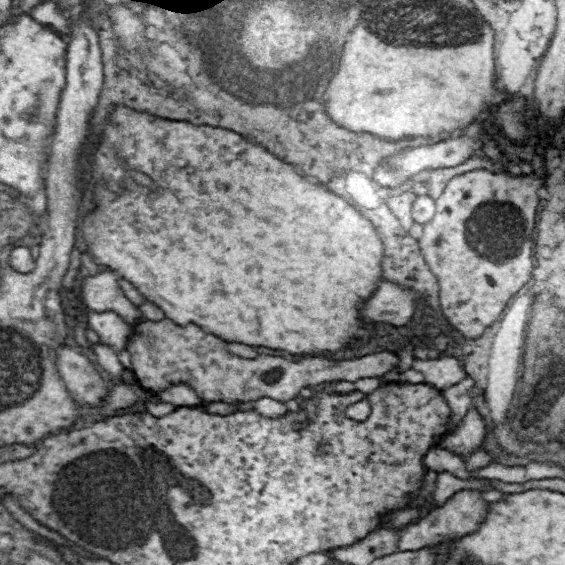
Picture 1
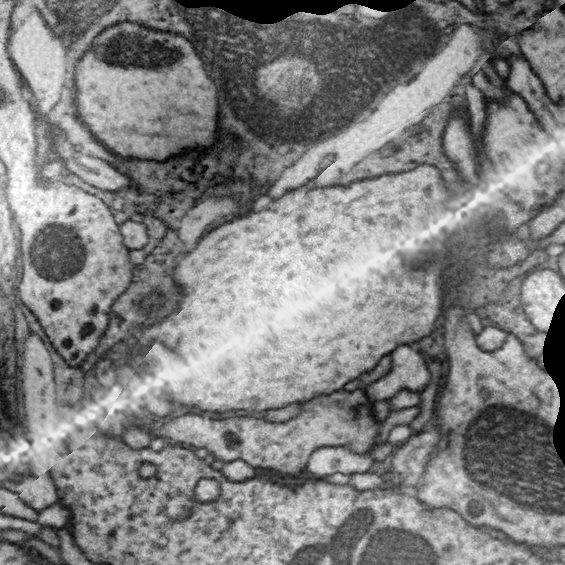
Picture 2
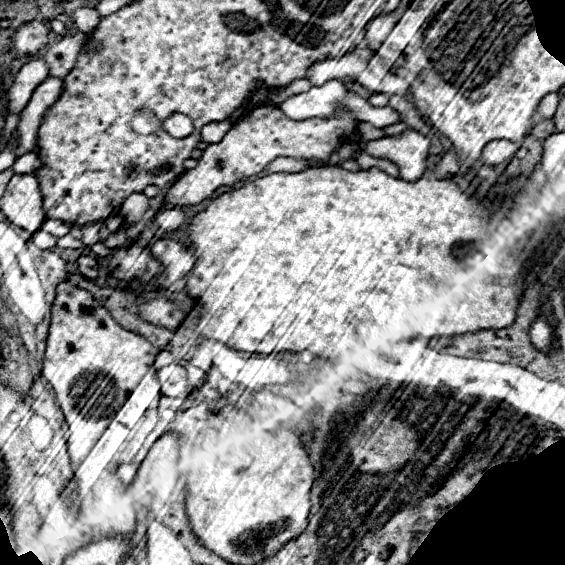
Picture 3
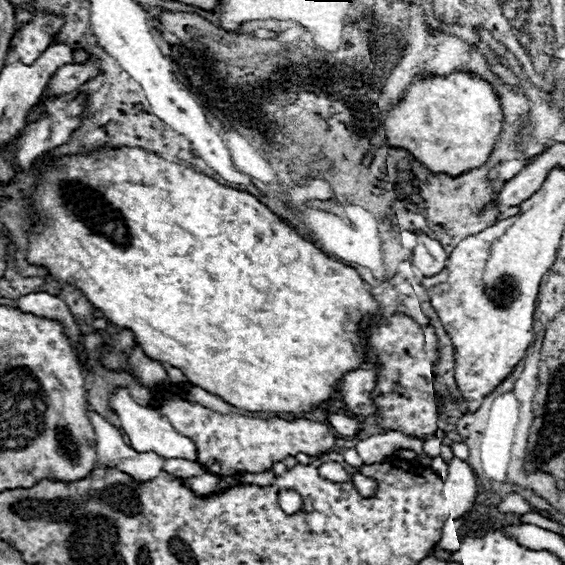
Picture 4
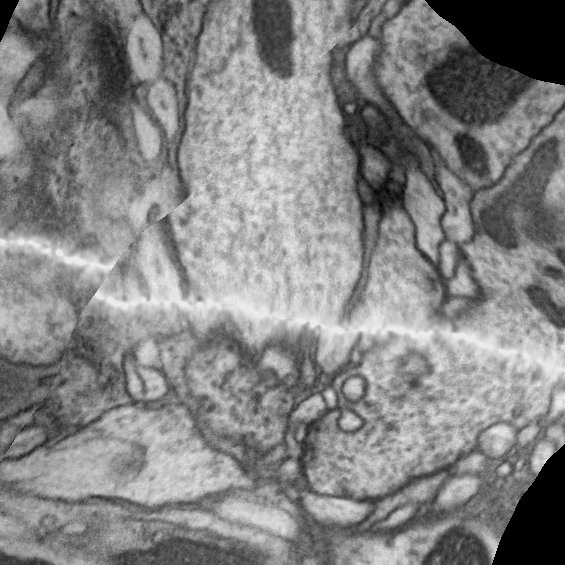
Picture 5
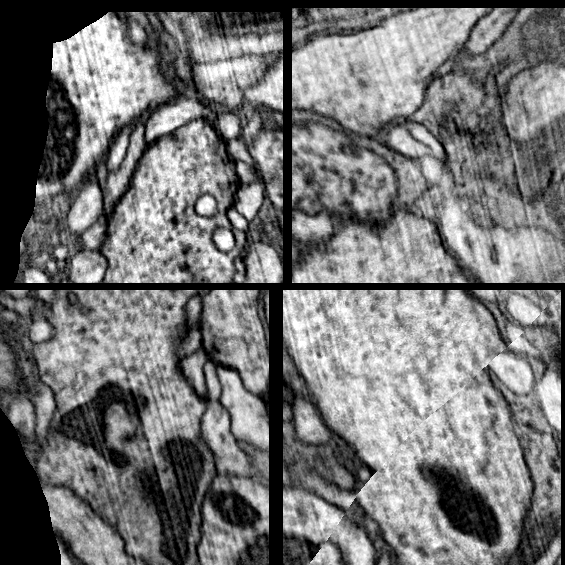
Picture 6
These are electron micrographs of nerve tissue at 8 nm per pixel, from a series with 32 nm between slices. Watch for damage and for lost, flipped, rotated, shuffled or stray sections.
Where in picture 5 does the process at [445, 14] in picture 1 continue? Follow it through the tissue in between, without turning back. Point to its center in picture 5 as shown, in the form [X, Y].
[33, 322]

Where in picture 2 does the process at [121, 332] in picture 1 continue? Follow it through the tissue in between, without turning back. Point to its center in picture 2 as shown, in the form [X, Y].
[402, 400]

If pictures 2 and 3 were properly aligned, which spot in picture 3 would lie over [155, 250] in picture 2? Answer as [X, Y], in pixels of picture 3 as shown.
[184, 357]

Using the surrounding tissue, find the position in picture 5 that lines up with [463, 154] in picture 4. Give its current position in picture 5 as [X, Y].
[53, 342]

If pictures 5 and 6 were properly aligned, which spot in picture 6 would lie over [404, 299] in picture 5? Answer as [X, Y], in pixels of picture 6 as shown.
[226, 320]

